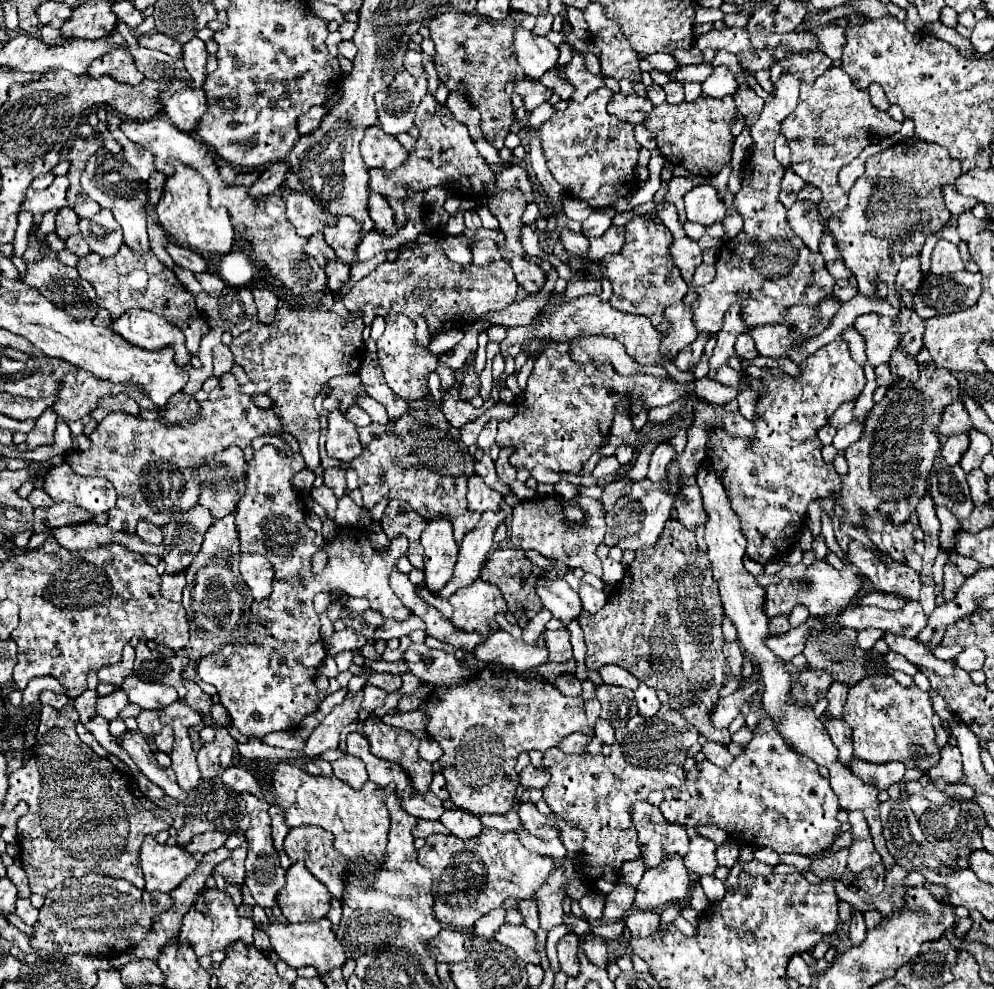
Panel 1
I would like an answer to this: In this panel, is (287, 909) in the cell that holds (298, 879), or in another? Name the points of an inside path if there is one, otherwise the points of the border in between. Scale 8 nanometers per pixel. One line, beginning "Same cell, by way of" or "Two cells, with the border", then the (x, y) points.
Same cell, by way of (299, 899)

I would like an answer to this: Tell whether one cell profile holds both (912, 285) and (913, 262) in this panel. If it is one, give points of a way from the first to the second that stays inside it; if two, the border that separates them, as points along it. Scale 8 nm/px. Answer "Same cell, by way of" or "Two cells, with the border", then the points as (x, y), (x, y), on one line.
Same cell, by way of (913, 284)

